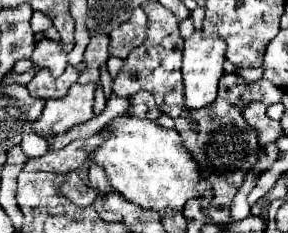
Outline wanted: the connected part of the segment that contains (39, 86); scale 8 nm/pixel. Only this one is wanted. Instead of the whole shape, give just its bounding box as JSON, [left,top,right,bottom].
[27,62,85,100]

